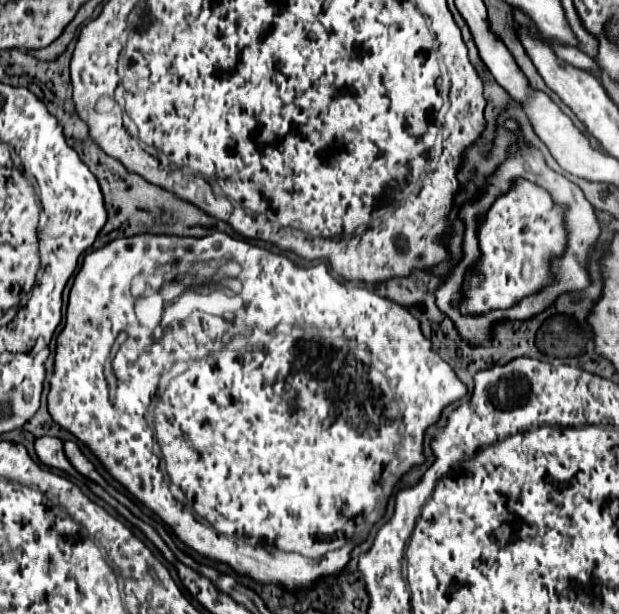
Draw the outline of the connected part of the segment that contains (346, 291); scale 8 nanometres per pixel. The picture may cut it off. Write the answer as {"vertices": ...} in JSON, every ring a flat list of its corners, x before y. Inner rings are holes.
{"vertices":[[143,233,143,235,135,235,135,237,125,237,125,239,115,239,115,241,111,241,111,243,107,243,107,245,105,245,105,247,101,247,101,249,97,249,97,251,91,251,91,253,87,253,87,255,85,255,85,259,83,259,83,265,81,265,81,271,79,271,79,273,77,273,77,275,75,275,75,279,73,279,73,287,71,287,71,291,69,291,69,303,67,303,67,315,65,315,65,327,63,327,63,331,61,331,61,333,59,333,59,335,57,335,57,345,55,345,55,359,53,359,53,375,51,375,51,379,49,379,49,395,47,395,47,409,49,409,49,415,51,415,51,419,53,419,53,421,55,421,55,423,57,423,57,425,59,425,59,427,63,427,63,429,67,429,67,431,69,431,69,433,73,433,73,435,75,435,75,437,77,437,77,439,79,439,79,441,81,441,81,443,83,443,83,445,85,445,85,447,87,447,87,449,89,449,89,451,91,451,91,453,93,453,93,455,95,455,95,457,97,457,97,459,99,459,99,461,101,461,101,465,103,465,103,467,105,467,105,469,107,469,107,471,109,471,109,475,111,475,111,477,113,477,113,479,115,479,115,481,119,481,119,483,121,483,121,485,123,485,123,487,125,487,125,489,127,489,127,491,129,491,129,493,131,493,131,495,133,495,133,497,135,497,135,499,137,499,137,501,141,501,141,503,143,503,143,505,145,505,145,507,147,507,147,509,151,509,151,511,153,511,153,513,155,513,155,515,157,515,157,517,159,517,159,519,161,519,161,521,163,521,163,523,165,523,165,525,167,525,167,527,169,527,169,529,171,529,171,533,173,533,173,535,175,535,175,537,177,537,177,539,179,539,179,541,181,541,181,543,185,543,185,545,189,545,189,549,193,549,193,551,197,551,197,553,199,553,199,555,203,555,203,557,207,557,207,559,211,559,211,561,217,561,217,563,225,563,225,565,229,565,229,567,231,567,231,569,233,569,233,571,235,571,235,573,237,573,237,575,247,575,247,577,251,577,251,579,253,579,253,581,257,581,257,583,265,583,265,585,267,585,267,583,273,583,273,585,279,585,279,587,283,587,283,589,285,589,285,590,287,590,287,591,289,591,289,593,295,593,295,591,301,591,301,590,305,590,305,589,310,589,310,588,311,588,311,587,312,587,312,586,313,586,313,585,314,585,314,584,315,584,315,583,316,583,316,582,317,582,317,580,319,580,319,579,321,579,321,578,328,578,328,577,333,577,333,578,335,578,335,579,337,579,337,578,338,578,338,577,339,577,339,575,340,575,340,574,341,574,341,572,342,572,342,571,343,571,343,570,344,570,344,568,345,568,345,566,346,566,346,565,347,565,347,563,348,563,348,562,349,562,349,561,350,561,350,559,351,559,351,557,349,557,349,555,351,555,351,551,353,551,353,549,345,549,345,547,353,547,353,545,357,545,357,544,358,544,358,543,361,543,361,542,363,542,363,541,364,541,364,540,365,540,365,539,366,539,366,538,367,538,367,535,368,535,368,533,369,533,369,531,370,531,370,529,371,529,371,528,372,528,372,526,373,526,373,525,374,525,374,524,375,524,375,523,377,523,377,522,378,522,378,521,379,521,379,519,380,519,380,518,381,518,381,517,382,517,382,516,383,516,383,514,384,514,384,513,385,513,385,509,386,509,386,505,387,505,387,502,388,502,388,500,389,500,389,498,390,498,390,495,391,495,391,494,392,494,392,493,393,493,393,488,394,488,394,487,395,487,395,485,396,485,396,483,398,483,398,481,399,481,399,480,400,480,400,479,401,479,401,477,402,477,402,476,403,476,403,475,404,475,404,473,407,473,407,471,411,471,411,469,413,469,413,467,417,467,417,465,421,465,421,464,422,464,422,463,423,463,423,462,424,462,424,461,425,461,425,457,424,457,424,455,423,455,423,442,424,442,424,437,425,437,425,429,427,429,427,427,431,427,431,425,435,425,435,423,437,423,437,421,439,421,439,417,441,417,441,411,443,411,443,409,445,409,445,407,447,407,447,405,451,405,451,403,455,403,455,401,459,401,459,399,461,399,461,397,463,397,463,395,465,395,465,393,467,393,467,387,465,387,465,385,463,385,463,383,461,383,461,381,459,381,459,379,457,379,457,377,455,377,455,373,453,373,453,369,451,369,451,367,449,367,449,365,447,365,447,363,445,363,445,361,443,361,443,359,441,359,441,357,439,357,439,355,437,355,437,351,435,351,435,349,433,349,433,345,431,345,431,341,429,341,429,339,427,339,427,337,425,337,425,335,423,335,423,333,421,333,421,327,419,327,419,321,417,321,417,319,415,319,415,317,413,317,413,315,411,315,411,313,409,313,409,311,407,311,407,309,405,309,405,307,401,307,401,305,397,305,397,303,395,303,395,301,389,301,389,299,383,299,383,297,379,297,379,295,377,295,377,293,373,293,373,291,367,291,367,289,365,289,365,287,361,287,361,285,343,285,343,283,339,283,339,281,337,281,337,279,336,279,336,278,335,278,335,277,334,277,334,276,333,276,333,274,332,274,332,273,331,273,331,271,330,271,330,270,329,270,329,268,328,268,328,266,327,266,327,264,325,264,325,263,319,263,319,264,318,264,318,265,315,265,315,266,311,266,311,267,308,267,308,268,305,268,305,267,297,267,297,265,295,265,295,263,293,263,293,261,289,261,289,259,287,259,287,257,286,257,286,256,285,256,285,255,284,255,284,254,283,254,283,253,274,253,274,252,272,252,272,251,271,251,271,250,269,250,269,249,267,249,267,248,264,248,264,247,257,247,257,245,251,245,251,243,247,243,247,241,241,241,241,239,233,239,233,237,229,237,229,235,227,235,227,233,211,233,211,235,205,235,205,237,201,237,201,239,195,239,195,237,175,237,175,235,151,235,151,233],[181,255,187,255,187,261,189,261,189,263,193,263,193,261,211,261,211,259,213,259,213,261,227,261,227,259,231,259,231,261,235,261,235,263,239,263,239,265,241,265,241,273,239,273,239,277,237,277,237,279,239,279,239,281,241,281,241,283,242,283,242,290,241,290,241,292,240,292,240,293,238,293,238,294,237,294,237,299,229,299,229,297,228,297,228,296,227,296,227,295,226,295,226,296,225,296,225,295,223,295,223,296,221,296,221,291,220,291,220,290,221,290,221,289,219,289,219,290,218,290,218,291,217,291,217,290,216,290,216,291,214,291,214,289,212,289,212,288,213,288,213,287,214,287,214,285,211,285,211,284,209,284,209,287,210,287,210,288,209,288,209,292,208,292,208,289,207,289,207,288,206,288,206,289,205,289,205,292,204,292,204,291,203,291,203,292,200,292,200,290,198,290,198,289,193,289,193,288,188,288,188,289,186,289,186,290,185,290,185,291,184,291,184,292,183,292,183,293,182,293,182,294,181,294,181,295,180,295,180,296,179,296,179,298,178,298,178,300,177,300,177,301,176,301,176,302,175,302,175,303,174,303,174,304,172,304,172,305,170,305,170,306,168,306,168,307,166,307,166,308,165,308,165,310,164,310,164,313,163,313,163,316,162,316,162,320,161,320,161,323,160,323,160,325,159,325,159,328,158,328,158,329,159,329,159,330,161,330,161,331,162,331,162,333,163,333,163,335,162,335,162,339,161,339,161,340,157,340,157,339,156,339,156,336,158,336,158,334,157,334,157,333,156,333,156,332,155,332,155,330,154,330,154,331,153,331,153,336,152,336,152,340,153,340,153,342,152,342,152,344,150,344,150,345,147,345,147,328,146,328,146,327,145,327,145,326,142,326,142,325,140,325,140,324,139,324,139,322,137,322,137,319,135,319,135,311,133,311,133,301,135,301,135,299,133,299,133,295,131,295,131,291,129,291,129,287,131,287,131,279,133,279,133,277,135,277,135,275,139,275,139,273,157,273,157,271,159,271,159,269,163,269,163,267,165,267,165,265,171,265,171,263,175,263,175,261,179,261,179,259,181,259],[241,361,243,361,243,363,245,363,245,361,253,361,253,363,251,363,251,365,255,365,255,367,251,367,251,369,249,369,249,371,251,371,251,395,249,395,249,401,247,401,247,399,245,399,245,401,241,401,241,403,239,403,239,407,237,407,237,409,235,409,235,411,233,411,233,413,227,413,227,411,229,411,229,409,227,409,227,407,229,407,229,363,241,363],[301,365,305,365,305,367,307,367,307,369,309,369,309,371,301,371],[369,370,371,370,371,371,373,371,373,372,375,372,375,381,373,381,373,377,369,377],[293,377,297,377,297,379,301,379,301,381,297,381,297,385,295,385,295,387,297,387,297,389,293,389,293,385,291,385,291,381,293,381],[333,397,337,397,337,405,347,405,347,423,345,423,345,413,341,413,341,409,337,409,337,407,335,407,335,401,333,401],[151,401,157,401,157,403,155,403,155,419,153,419,153,427,151,427,151,421,147,421,147,419,149,419,149,410,150,410,150,405,151,405],[355,407,371,407,371,435,365,435,365,431,363,431,363,429,359,429,359,427,361,427,361,425,359,425,359,423,361,423,361,421,363,421,363,423,365,423,365,421,367,421,367,419,365,419,365,417,367,417,367,415,365,415,365,413,363,413,363,415,361,415,361,413,355,413],[155,437,157,437,157,443,159,443,159,451,161,451,161,457,163,457,163,461,165,461,165,471,167,471,167,475,169,475,169,479,167,479,167,475,165,475,165,473,163,473,163,467,161,467,161,459,159,459,159,457,157,457,157,455,155,455,155,453,153,453,153,447,155,447],[169,481,171,481,171,485,175,485,175,487,179,487,179,489,183,489,183,491,187,491,187,493,193,493,193,508,192,508,192,510,191,510,191,512,189,512,189,509,185,509,185,507,183,507,183,505,181,505,181,503,179,503,179,501,175,501,175,499,173,499,173,495,171,495,171,493,169,493],[274,549,278,549,278,550,279,550,279,551,293,551,293,553,299,553,299,555,303,555,303,557,307,557,307,559,308,559,308,560,307,560,307,561,303,561,303,563,301,563,301,565,293,565,293,559,291,559,291,557,287,557,287,555,273,555,273,553,271,553,271,552,273,552,273,551,274,551]]}

